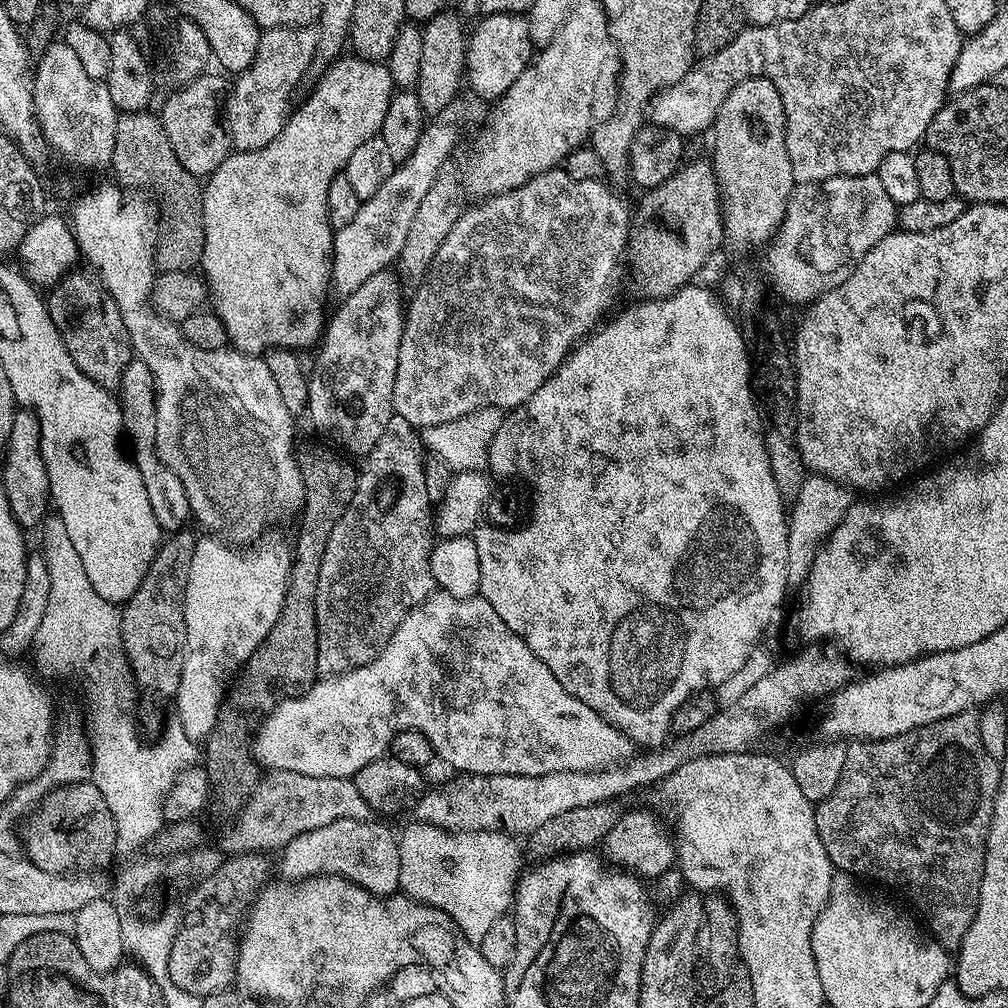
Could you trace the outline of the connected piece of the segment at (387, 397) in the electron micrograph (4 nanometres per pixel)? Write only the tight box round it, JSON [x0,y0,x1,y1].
[307,270,406,458]

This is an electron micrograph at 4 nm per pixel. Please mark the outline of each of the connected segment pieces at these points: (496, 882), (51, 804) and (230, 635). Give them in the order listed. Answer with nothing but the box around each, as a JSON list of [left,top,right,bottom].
[[398,822,520,942],[23,782,118,874],[174,534,292,742]]

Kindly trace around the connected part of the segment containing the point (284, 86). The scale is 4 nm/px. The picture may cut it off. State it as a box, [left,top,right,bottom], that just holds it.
[226,26,318,152]

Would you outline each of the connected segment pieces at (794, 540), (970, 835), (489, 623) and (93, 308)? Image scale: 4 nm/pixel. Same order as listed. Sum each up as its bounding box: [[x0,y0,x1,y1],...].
[[788,474,854,582],[815,710,1000,950],[252,590,634,778],[46,271,134,390]]

